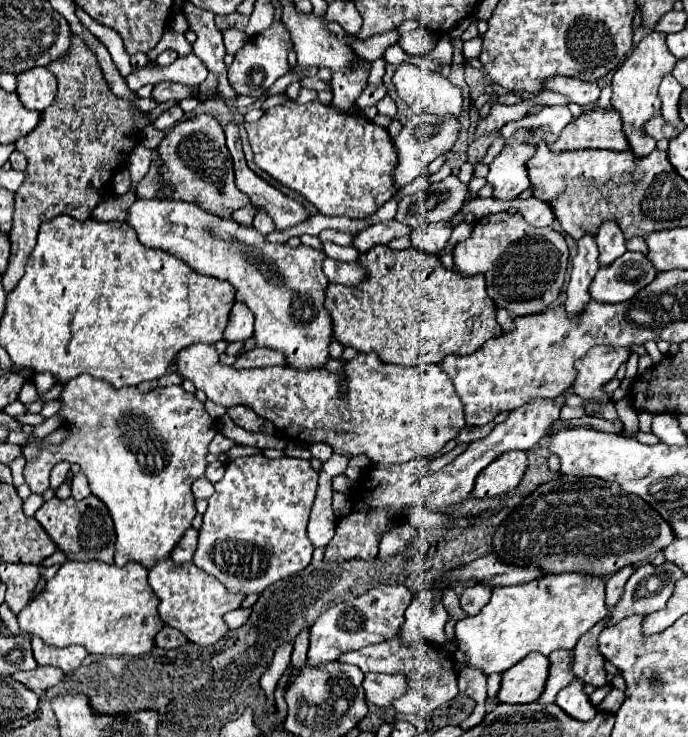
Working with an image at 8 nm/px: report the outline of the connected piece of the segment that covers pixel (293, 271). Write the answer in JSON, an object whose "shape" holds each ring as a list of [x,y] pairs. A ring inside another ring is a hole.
{"shape":[[[137,199],[129,209],[129,221],[143,245],[153,249],[163,249],[179,259],[183,259],[189,267],[193,267],[201,275],[209,275],[221,281],[229,281],[235,287],[235,299],[245,301],[247,307],[255,315],[255,341],[257,347],[269,347],[283,351],[287,357],[287,365],[295,369],[317,369],[323,367],[329,359],[329,337],[333,335],[331,317],[323,305],[325,289],[329,285],[327,277],[321,271],[321,263],[325,259],[323,251],[315,251],[307,245],[299,245],[291,249],[285,245],[275,245],[265,239],[253,227],[245,227],[235,223],[233,219],[221,219],[213,213],[203,211],[195,203],[185,201],[143,201]]]}

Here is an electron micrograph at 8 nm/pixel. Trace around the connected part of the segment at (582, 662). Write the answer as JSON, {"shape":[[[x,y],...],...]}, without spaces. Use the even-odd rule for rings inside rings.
{"shape":[[[599,621],[593,629],[589,629],[573,647],[573,673],[579,681],[589,683],[593,687],[605,687],[605,669],[603,669],[603,657],[597,649],[597,637],[601,629],[605,627],[605,621]]]}

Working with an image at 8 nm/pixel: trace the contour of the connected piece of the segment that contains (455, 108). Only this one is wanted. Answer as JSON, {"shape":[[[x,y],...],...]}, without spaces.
{"shape":[[[403,63],[397,67],[393,83],[413,113],[433,113],[439,117],[459,117],[461,113],[461,89],[441,77],[441,73],[429,73],[413,63]]]}

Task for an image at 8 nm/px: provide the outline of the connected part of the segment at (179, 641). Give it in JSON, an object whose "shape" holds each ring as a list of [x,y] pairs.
{"shape":[[[165,625],[165,627],[157,633],[155,643],[157,643],[157,647],[161,647],[161,649],[177,649],[179,645],[187,645],[187,639],[183,637],[183,633],[179,633],[179,631],[175,631],[175,629],[171,629],[171,627]]]}

